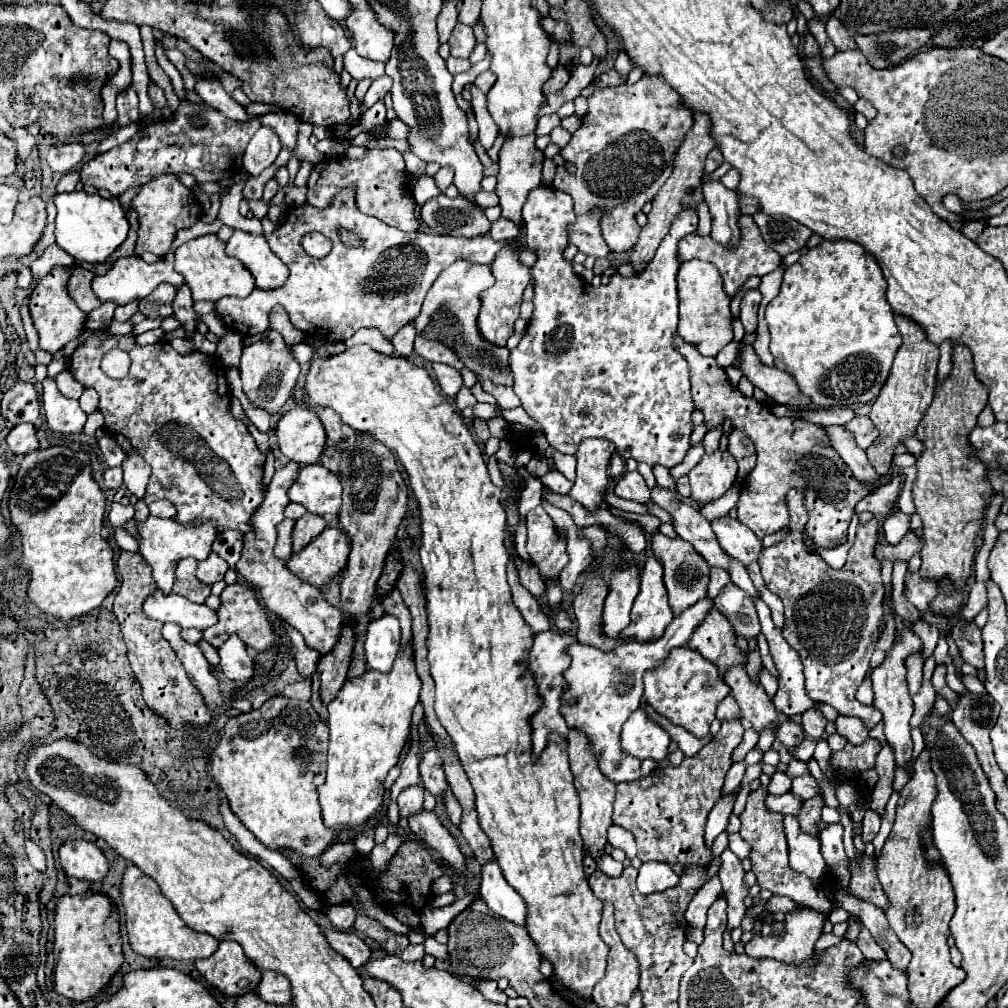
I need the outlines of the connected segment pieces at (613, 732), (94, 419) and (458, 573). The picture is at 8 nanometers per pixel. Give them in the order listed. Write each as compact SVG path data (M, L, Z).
M704 597L696 605L688 607L682 615L674 617L674 621L668 625L664 635L656 641L630 641L620 643L612 651L600 651L590 645L574 643L568 653L572 657L570 669L564 673L564 679L568 681L570 689L564 695L562 715L566 717L568 727L578 727L588 735L588 739L594 745L594 753L600 759L600 769L604 775L608 775L612 781L634 781L640 777L640 759L634 759L620 749L620 731L622 725L628 721L628 717L640 707L642 701L642 675L646 669L658 667L670 653L672 647L682 647L688 643L688 637L696 631L696 625L704 621L704 617L712 609L712 599Z
M96 411L94 415L88 415L86 421L86 427L84 427L84 433L88 433L90 435L90 439L92 441L96 441L96 430L98 427L103 426L104 417L100 415L100 411Z
M356 345L352 349L346 349L340 355L332 355L326 359L318 359L312 361L310 367L306 369L306 375L302 379L302 385L298 385L296 389L296 399L302 397L302 391L306 391L308 399L306 405L314 407L314 405L322 405L322 407L330 407L334 409L342 421L346 425L350 425L356 431L362 433L370 433L374 435L380 443L384 443L390 451L394 451L398 455L398 459L402 461L406 473L408 473L408 481L412 487L412 493L418 501L420 507L420 529L422 529L422 545L420 545L420 559L422 559L422 571L424 571L424 595L426 595L426 613L428 613L428 661L430 661L430 673L436 681L436 715L442 723L442 727L446 729L446 733L452 737L458 757L462 761L462 767L474 787L476 793L476 809L478 809L478 821L480 821L480 829L488 835L490 843L492 843L492 851L494 857L504 873L504 879L508 881L510 887L514 887L520 897L524 899L526 907L528 907L528 921L526 921L526 929L532 937L532 941L538 945L542 959L552 963L554 969L554 979L556 983L560 983L564 989L568 989L570 993L592 1001L592 989L594 985L600 981L600 977L604 977L604 969L606 969L606 955L608 955L608 945L604 945L598 927L600 927L600 913L602 913L602 903L592 895L592 889L586 881L586 875L582 871L582 853L584 853L584 845L582 845L582 837L578 833L578 817L580 817L580 797L576 793L574 781L572 781L572 771L568 767L568 755L566 755L566 747L568 741L560 735L552 735L548 739L548 745L544 749L544 753L540 755L538 763L532 765L530 759L530 749L532 749L532 741L530 741L530 717L532 713L542 705L540 697L536 695L536 683L530 677L528 669L526 669L526 659L528 659L528 651L532 647L532 631L528 627L528 623L524 621L524 617L520 615L520 611L516 609L516 605L512 603L512 591L510 585L506 581L506 567L508 567L508 551L506 551L506 513L500 505L500 489L490 481L484 457L480 447L476 445L474 437L470 435L468 427L464 425L460 413L454 409L452 401L448 397L442 397L436 389L436 383L432 381L432 377L428 375L426 369L414 365L412 361L408 361L406 357L390 357L390 355L382 355L376 353L374 349L370 349L368 345Z

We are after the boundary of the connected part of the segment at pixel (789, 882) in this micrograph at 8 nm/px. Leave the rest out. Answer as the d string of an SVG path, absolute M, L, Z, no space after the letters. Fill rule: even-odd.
M760 787L758 791L752 791L750 797L748 797L748 803L746 803L746 809L740 815L740 821L742 821L740 835L752 847L748 859L752 861L752 871L758 877L760 889L768 889L774 895L790 897L796 903L804 903L806 907L828 915L834 909L832 901L818 889L818 885L812 879L790 869L790 865L788 865L788 845L786 845L786 835L784 835L784 827L782 827L782 815L766 809L764 795L766 795L764 787Z

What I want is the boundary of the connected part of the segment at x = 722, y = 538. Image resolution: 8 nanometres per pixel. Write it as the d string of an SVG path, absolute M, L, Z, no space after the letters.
M720 517L712 521L712 529L718 537L720 547L740 561L744 567L748 567L752 561L758 561L762 553L762 541L738 519L732 517Z

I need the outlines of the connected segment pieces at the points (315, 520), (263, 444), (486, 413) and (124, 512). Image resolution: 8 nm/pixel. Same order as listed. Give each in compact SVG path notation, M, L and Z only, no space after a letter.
M304 513L294 529L292 529L292 545L296 551L300 551L304 545L308 545L316 535L320 535L326 527L326 521L320 515L314 513Z
M250 425L248 429L250 429L250 433L252 433L252 437L254 437L256 445L258 445L258 449L260 449L264 455L268 455L268 453L272 451L272 449L270 449L270 443L268 443L268 437L266 437L264 433L260 433L254 425Z
M476 403L474 405L474 415L480 417L480 419L490 419L490 417L500 415L500 407L488 405L488 403Z
M112 503L110 513L108 513L108 521L116 527L122 527L128 519L132 519L135 515L135 508L129 504L127 506L120 505L120 503Z

